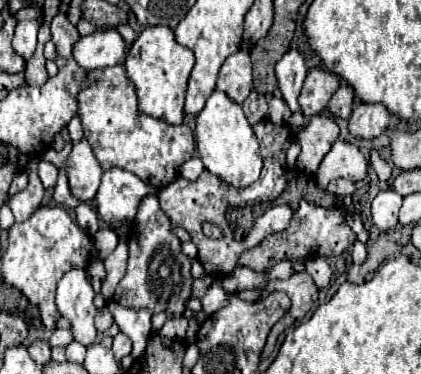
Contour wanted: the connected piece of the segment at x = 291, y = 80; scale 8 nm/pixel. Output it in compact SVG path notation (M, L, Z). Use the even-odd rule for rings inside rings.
M296 49L286 51L286 55L276 63L276 79L278 79L278 87L284 95L286 105L290 107L290 111L298 111L298 95L304 83L308 69L306 63L302 59L302 55Z

